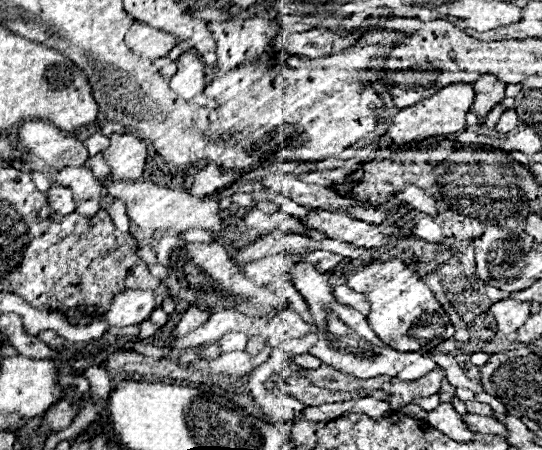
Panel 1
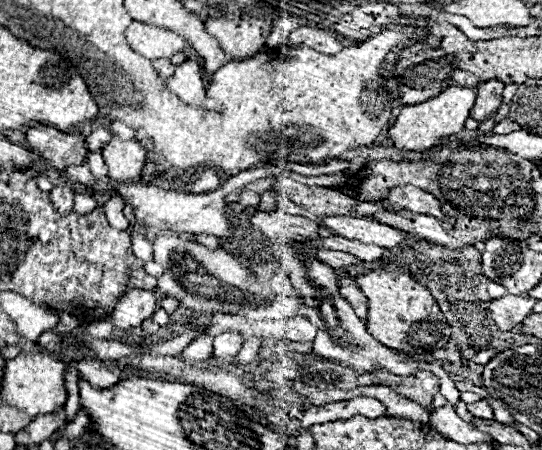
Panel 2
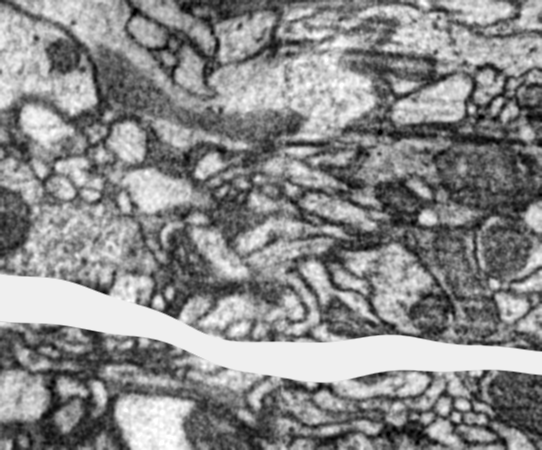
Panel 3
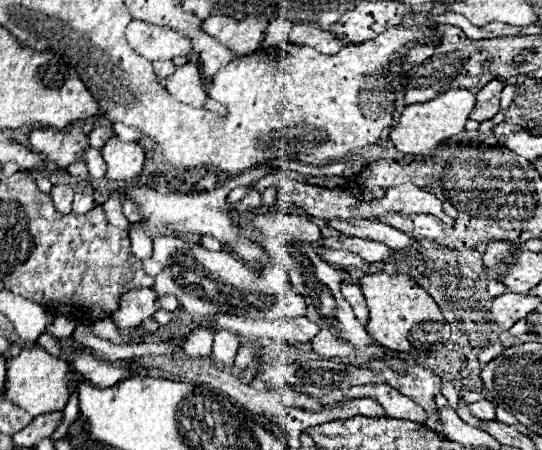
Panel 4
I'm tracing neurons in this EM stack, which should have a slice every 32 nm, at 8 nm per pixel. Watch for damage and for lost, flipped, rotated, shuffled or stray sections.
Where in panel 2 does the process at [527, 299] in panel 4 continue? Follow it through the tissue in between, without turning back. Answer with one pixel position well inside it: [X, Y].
[510, 311]

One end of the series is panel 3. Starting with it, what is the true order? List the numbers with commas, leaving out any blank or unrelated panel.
3, 1, 2, 4

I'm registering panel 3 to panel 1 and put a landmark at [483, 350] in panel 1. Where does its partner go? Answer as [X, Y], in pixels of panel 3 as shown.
[484, 339]

